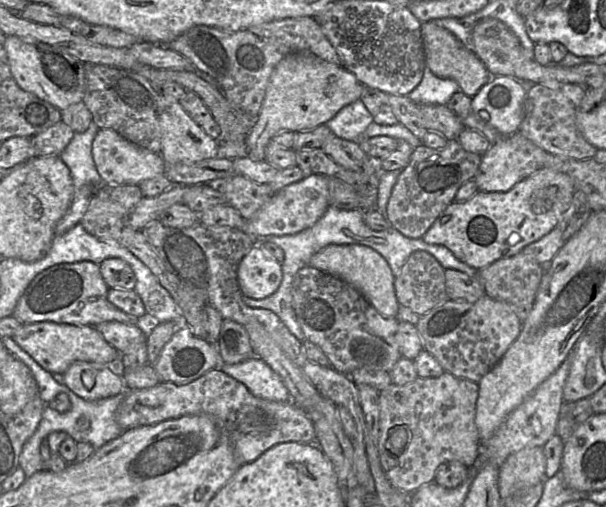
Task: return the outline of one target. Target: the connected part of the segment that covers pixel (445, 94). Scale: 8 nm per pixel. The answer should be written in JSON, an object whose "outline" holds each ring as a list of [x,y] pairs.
{"outline":[[[425,66],[420,83],[407,96],[417,105],[446,105],[453,94],[460,91],[459,85],[452,79],[440,78]]]}

